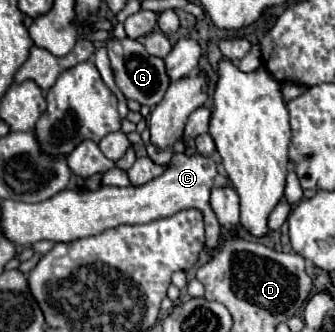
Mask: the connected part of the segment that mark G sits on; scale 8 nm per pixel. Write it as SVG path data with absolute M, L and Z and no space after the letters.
M111 38L107 42L107 50L109 50L109 60L111 60L115 84L119 86L123 96L137 100L139 104L147 104L151 108L157 106L161 102L161 98L165 96L165 90L169 86L169 76L165 72L163 60L157 56L151 56L139 40L131 40L131 38L123 38L123 40Z

